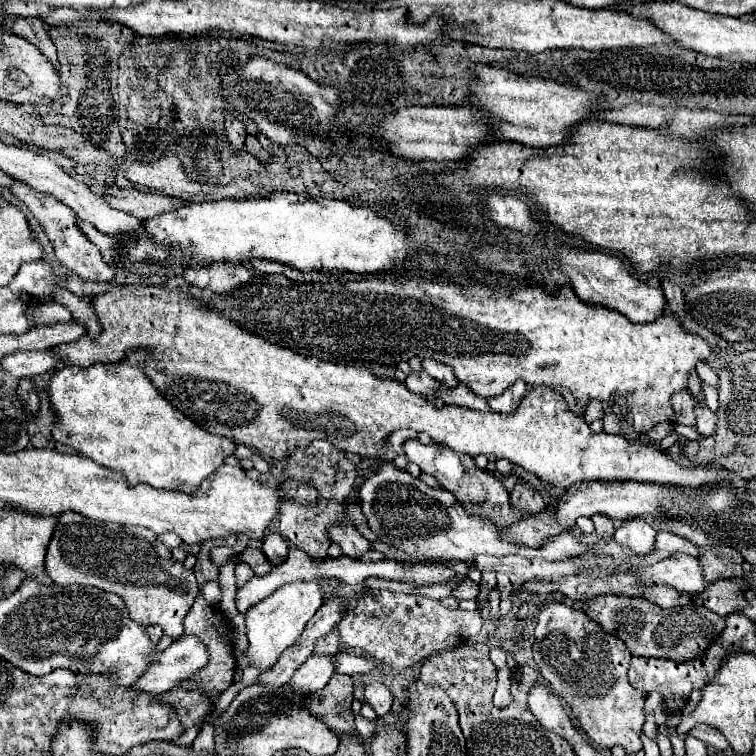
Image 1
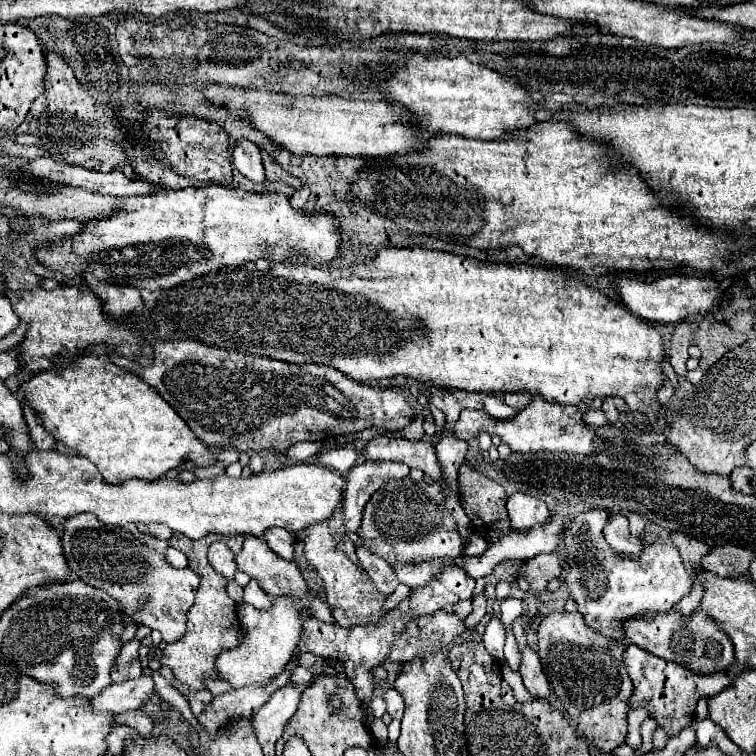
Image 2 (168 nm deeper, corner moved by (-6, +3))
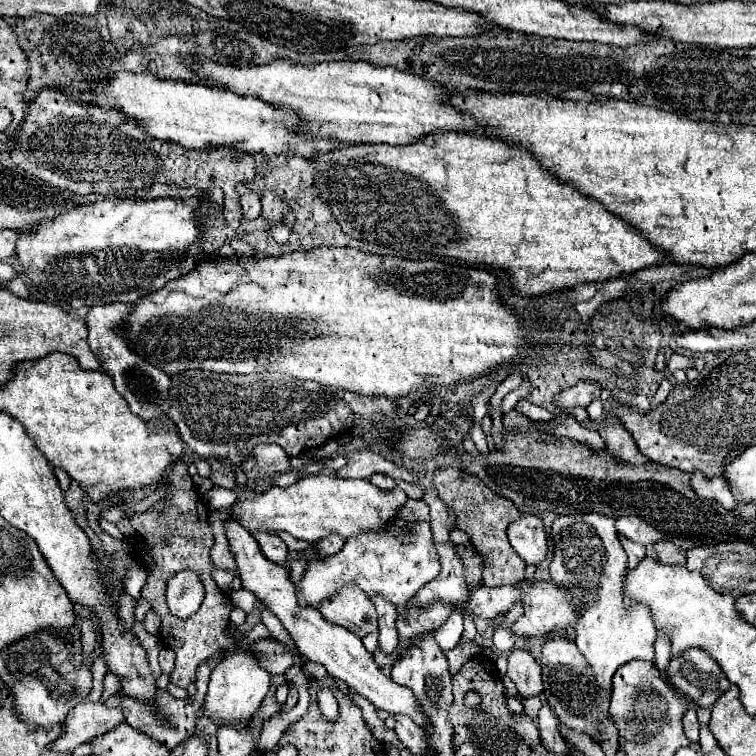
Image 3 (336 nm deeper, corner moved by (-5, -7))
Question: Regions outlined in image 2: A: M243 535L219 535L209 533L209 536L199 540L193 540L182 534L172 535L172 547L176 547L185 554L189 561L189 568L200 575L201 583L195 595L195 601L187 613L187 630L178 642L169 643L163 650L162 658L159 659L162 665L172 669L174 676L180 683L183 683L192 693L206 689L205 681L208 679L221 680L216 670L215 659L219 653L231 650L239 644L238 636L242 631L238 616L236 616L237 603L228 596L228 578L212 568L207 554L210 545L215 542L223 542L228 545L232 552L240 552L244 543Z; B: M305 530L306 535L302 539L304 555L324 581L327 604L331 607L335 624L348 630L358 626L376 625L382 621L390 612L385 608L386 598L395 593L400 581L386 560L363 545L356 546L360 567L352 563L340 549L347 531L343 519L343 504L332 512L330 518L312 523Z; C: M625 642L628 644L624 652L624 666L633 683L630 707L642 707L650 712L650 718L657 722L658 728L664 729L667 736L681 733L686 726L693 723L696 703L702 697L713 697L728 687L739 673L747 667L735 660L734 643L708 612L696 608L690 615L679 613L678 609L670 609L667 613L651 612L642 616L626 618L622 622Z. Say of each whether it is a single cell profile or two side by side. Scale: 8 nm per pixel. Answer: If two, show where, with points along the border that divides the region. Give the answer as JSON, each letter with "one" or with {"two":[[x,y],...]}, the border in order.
{"A":"one","B":{"two":[[360,565],[377,589],[387,595]]},"C":{"two":[[628,645],[636,644],[652,654],[699,673],[722,670],[735,661]]}}

